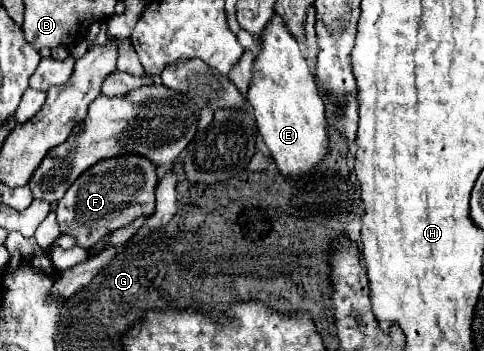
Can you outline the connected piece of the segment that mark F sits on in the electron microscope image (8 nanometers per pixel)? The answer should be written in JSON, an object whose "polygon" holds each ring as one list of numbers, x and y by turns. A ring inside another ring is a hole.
{"polygon":[[127,154,111,160,101,160,99,164,91,166,85,174,81,174,81,178,75,180,65,192,65,196,59,200,57,222,61,234,73,236,81,248,91,250,93,244,103,240,107,234,127,226,143,214,153,214,155,186,155,166,143,156]]}

